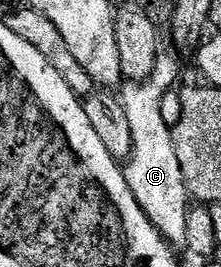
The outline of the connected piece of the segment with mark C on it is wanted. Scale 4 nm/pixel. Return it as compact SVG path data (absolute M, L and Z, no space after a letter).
M172 50L161 51L150 78L123 85L124 92L119 93L120 103L126 110L132 131L132 155L126 161L124 177L146 218L157 228L173 246L186 244L186 220L190 209L188 188L182 178L182 166L178 166L178 154L174 154L172 130L162 119L160 100L165 92L177 87L176 79L180 76L180 64L177 53Z

